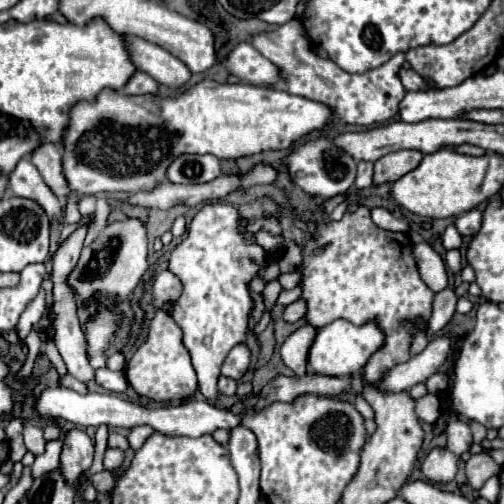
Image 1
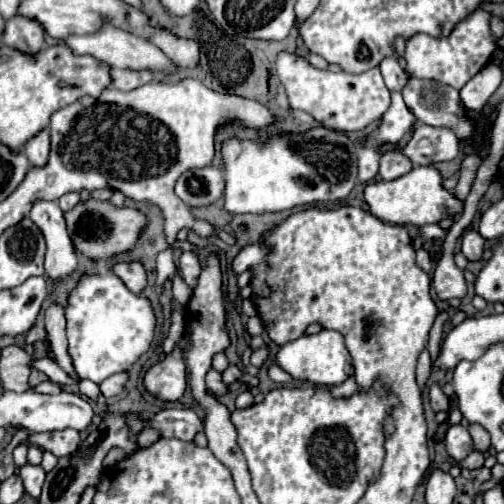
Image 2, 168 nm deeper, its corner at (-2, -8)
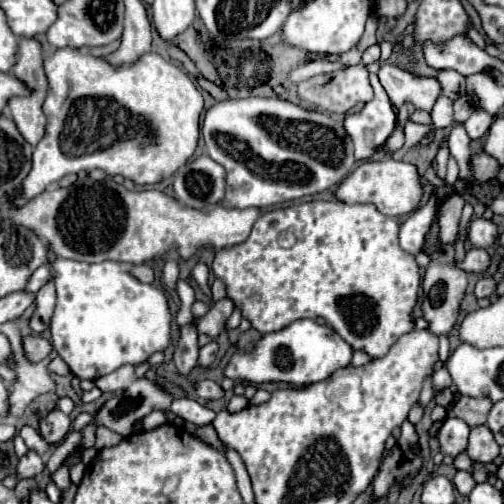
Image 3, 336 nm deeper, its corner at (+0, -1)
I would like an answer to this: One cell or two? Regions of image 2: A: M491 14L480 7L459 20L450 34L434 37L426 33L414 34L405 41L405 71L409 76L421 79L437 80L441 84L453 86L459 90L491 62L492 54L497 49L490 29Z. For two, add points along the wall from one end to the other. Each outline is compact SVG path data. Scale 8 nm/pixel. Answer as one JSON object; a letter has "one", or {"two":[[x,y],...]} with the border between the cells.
{"A":"one"}

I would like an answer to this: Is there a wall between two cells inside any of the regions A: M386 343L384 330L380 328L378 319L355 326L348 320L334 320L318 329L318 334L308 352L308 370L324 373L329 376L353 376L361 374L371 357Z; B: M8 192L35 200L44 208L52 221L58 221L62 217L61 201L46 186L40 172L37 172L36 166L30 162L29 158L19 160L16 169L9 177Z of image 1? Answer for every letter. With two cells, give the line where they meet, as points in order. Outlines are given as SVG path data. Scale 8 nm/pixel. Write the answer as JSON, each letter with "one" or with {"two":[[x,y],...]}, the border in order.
{"A":"one","B":"one"}

